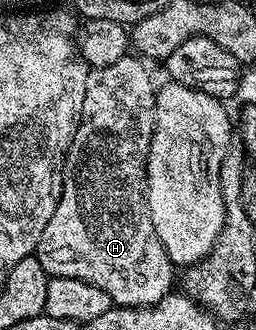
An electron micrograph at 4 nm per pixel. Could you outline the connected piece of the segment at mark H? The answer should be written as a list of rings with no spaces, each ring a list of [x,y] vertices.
[[[127,55],[116,63],[89,72],[80,121],[62,166],[64,190],[34,254],[49,278],[82,279],[108,293],[117,306],[130,309],[151,307],[174,289],[174,266],[154,231],[148,210],[148,144],[152,142],[157,86],[152,85],[152,77],[143,64],[147,65],[139,56]]]

